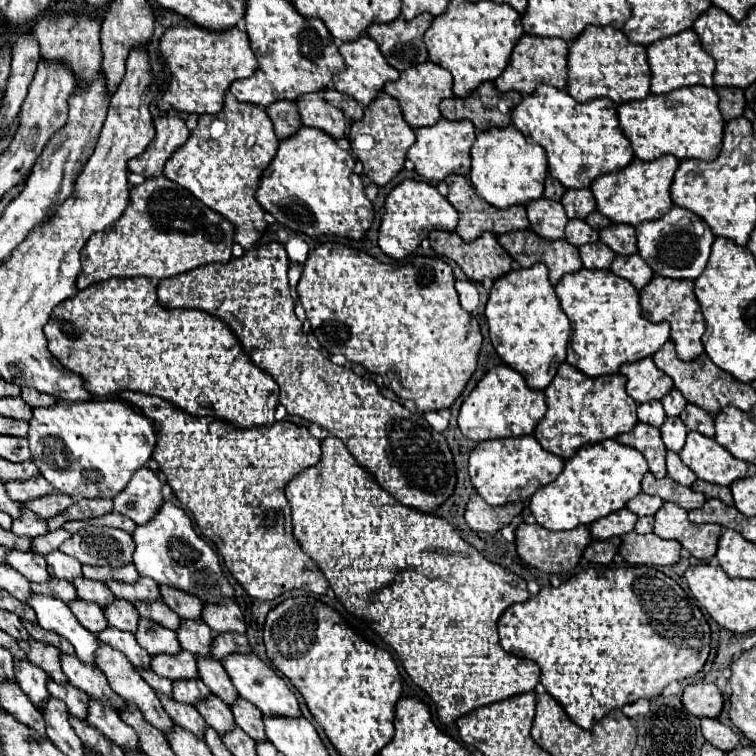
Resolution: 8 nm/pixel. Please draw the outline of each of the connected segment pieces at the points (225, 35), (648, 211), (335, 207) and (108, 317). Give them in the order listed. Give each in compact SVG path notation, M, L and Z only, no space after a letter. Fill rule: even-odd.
M186 21L188 27L168 29L160 43L160 53L164 63L168 65L170 79L166 81L166 89L158 101L160 111L182 111L182 113L210 113L216 115L224 107L224 95L228 87L236 79L244 79L254 75L258 69L256 57L250 49L248 35L238 27L214 33L204 31Z
M660 157L658 161L638 161L634 159L626 169L618 173L602 175L590 187L596 197L596 207L602 215L606 215L612 223L626 223L638 225L642 221L654 221L666 215L672 207L670 199L670 185L672 177L678 169L676 157Z
M302 127L294 137L280 141L278 153L268 165L256 199L278 223L308 237L336 235L352 241L372 227L374 207L364 195L364 183L354 173L354 157L340 149L332 137L320 129Z
M108 279L78 291L76 297L62 301L52 311L44 333L48 337L50 353L62 363L64 369L80 375L86 383L86 391L94 397L106 397L118 391L138 391L170 401L194 417L216 417L238 429L274 423L274 411L278 407L276 381L240 351L238 339L222 321L204 311L170 311L162 307L150 279Z

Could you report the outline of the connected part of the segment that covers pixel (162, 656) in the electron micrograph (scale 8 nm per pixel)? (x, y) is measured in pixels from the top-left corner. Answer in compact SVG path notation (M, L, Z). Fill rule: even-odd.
M178 651L174 655L168 653L158 653L150 657L150 665L158 675L164 675L168 679L188 679L188 677L196 677L198 669L196 669L196 657L188 651Z

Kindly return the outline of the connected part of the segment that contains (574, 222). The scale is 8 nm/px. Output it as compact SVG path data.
M570 219L566 225L566 241L570 241L574 247L582 247L592 241L592 227L586 225L582 219Z

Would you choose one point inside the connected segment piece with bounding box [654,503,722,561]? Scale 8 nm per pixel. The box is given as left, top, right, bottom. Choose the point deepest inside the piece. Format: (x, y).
(672, 522)

